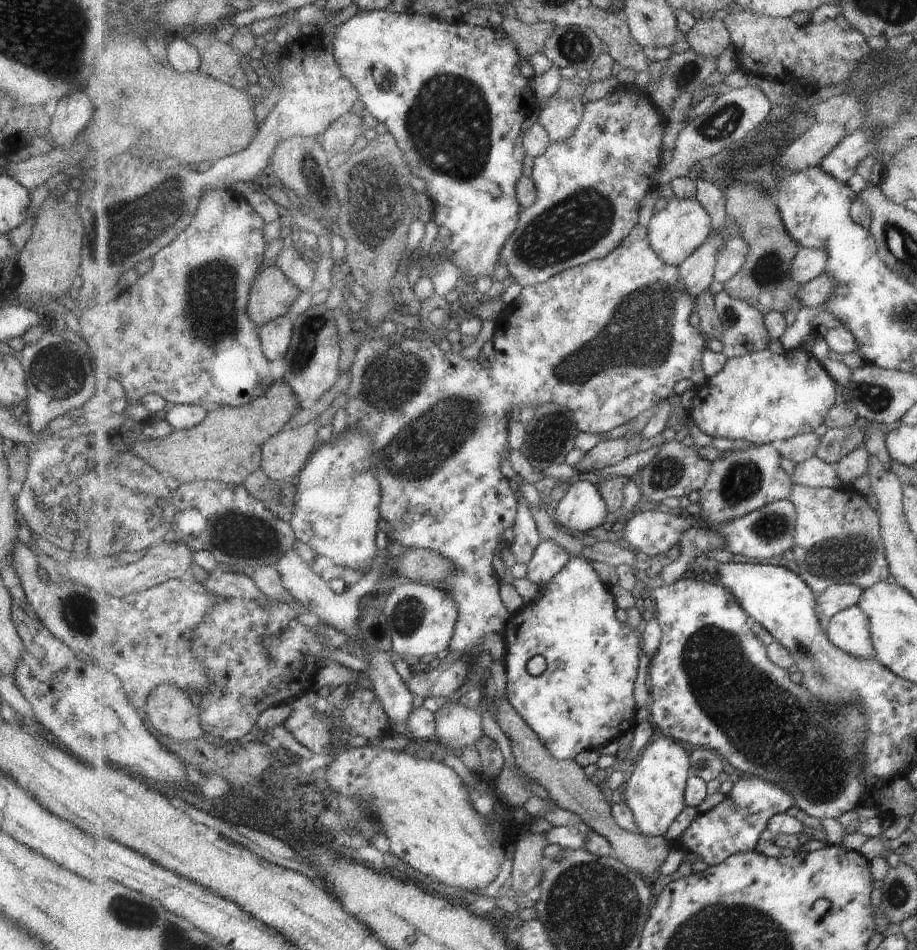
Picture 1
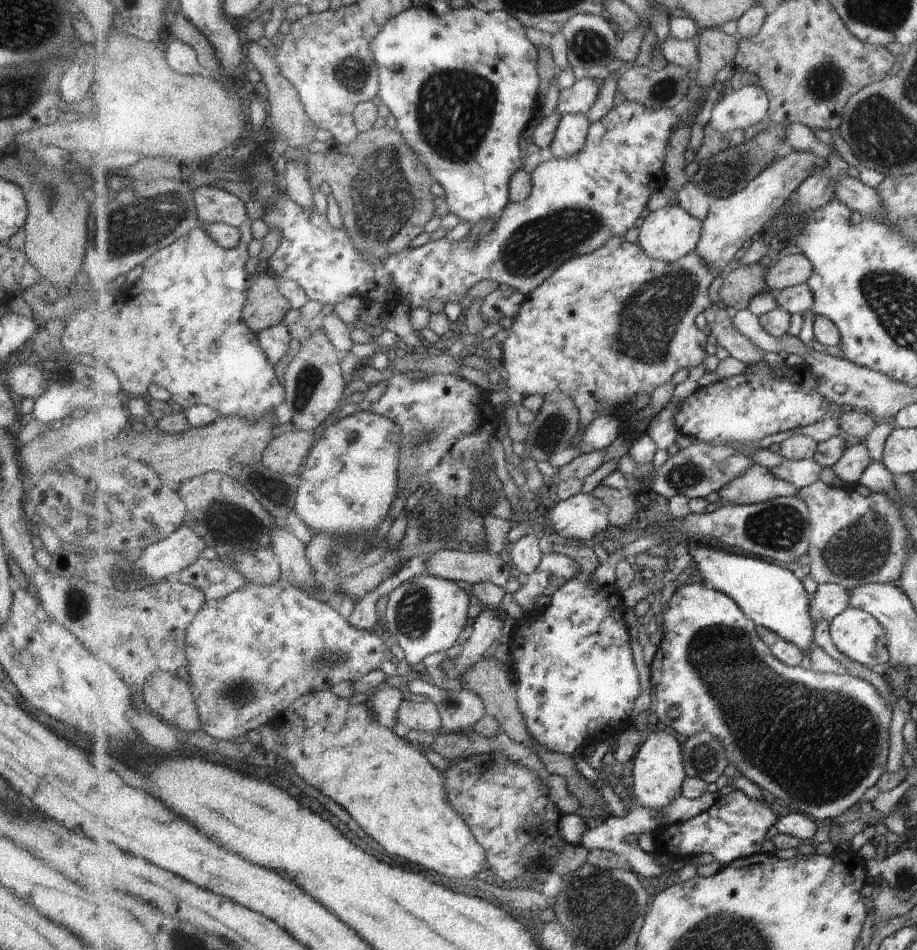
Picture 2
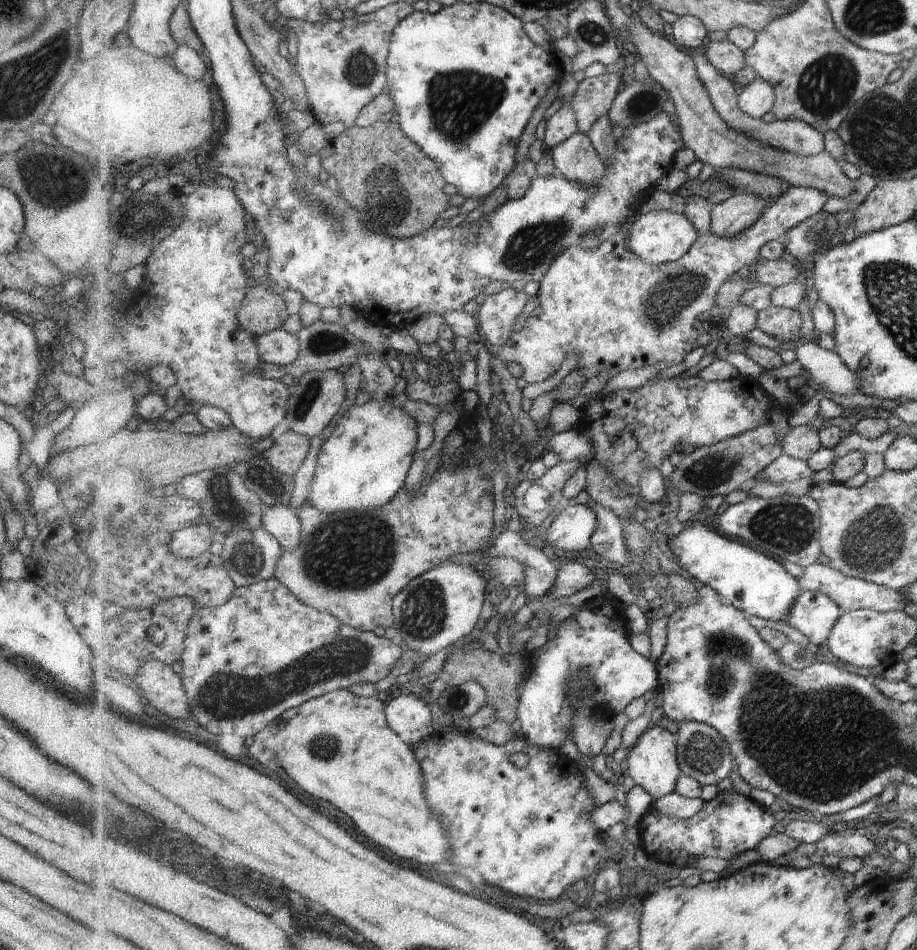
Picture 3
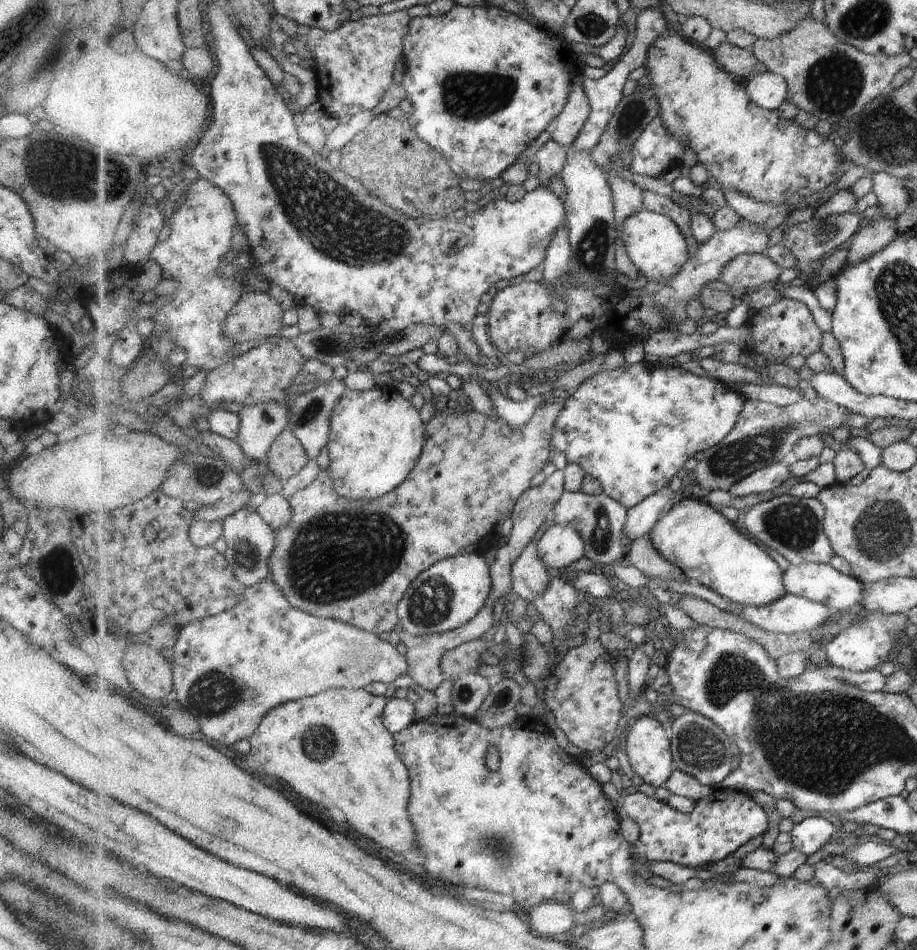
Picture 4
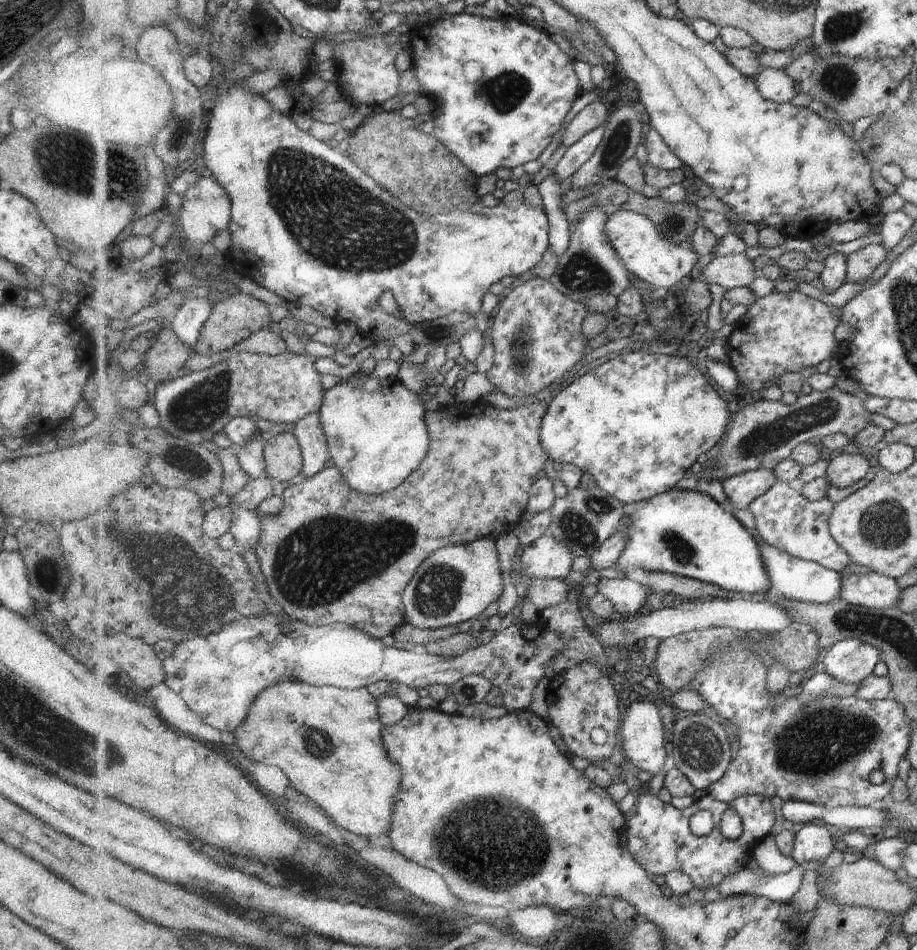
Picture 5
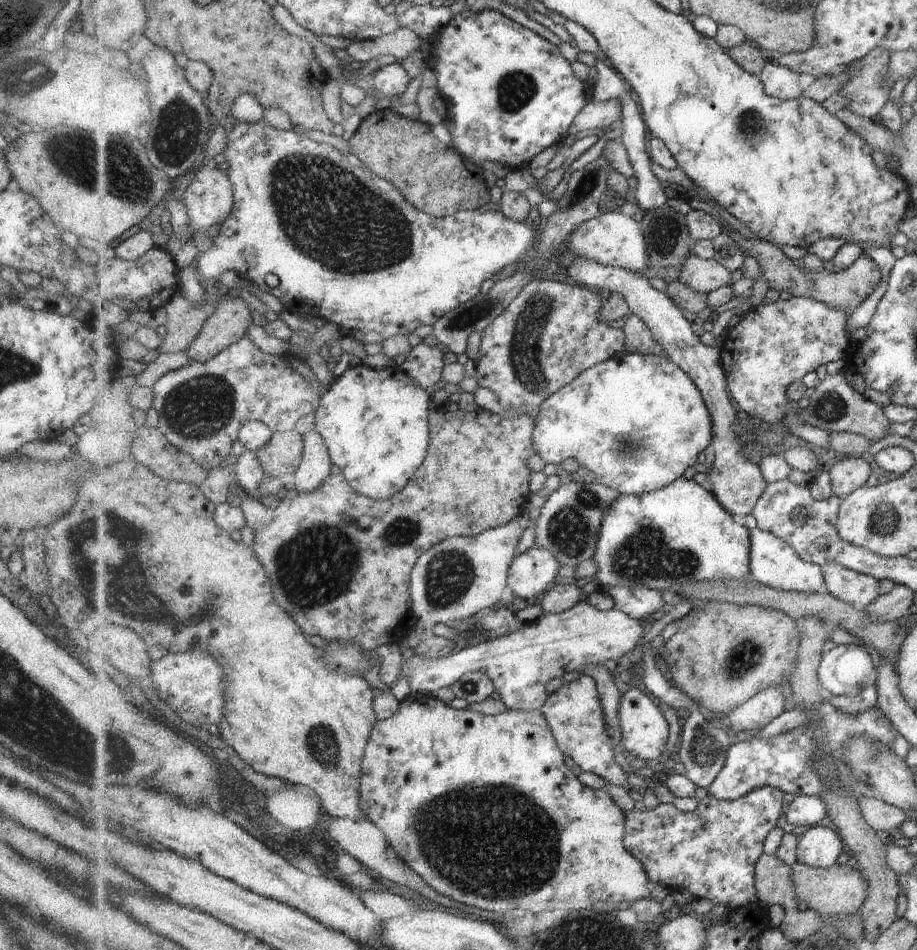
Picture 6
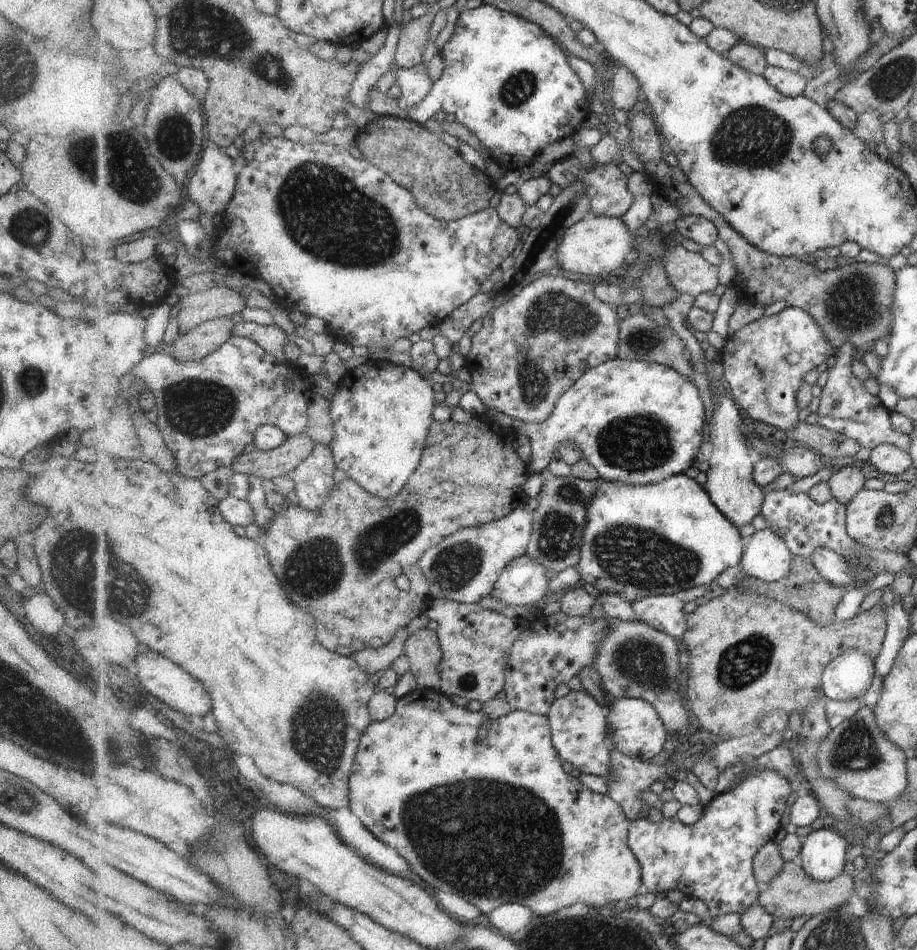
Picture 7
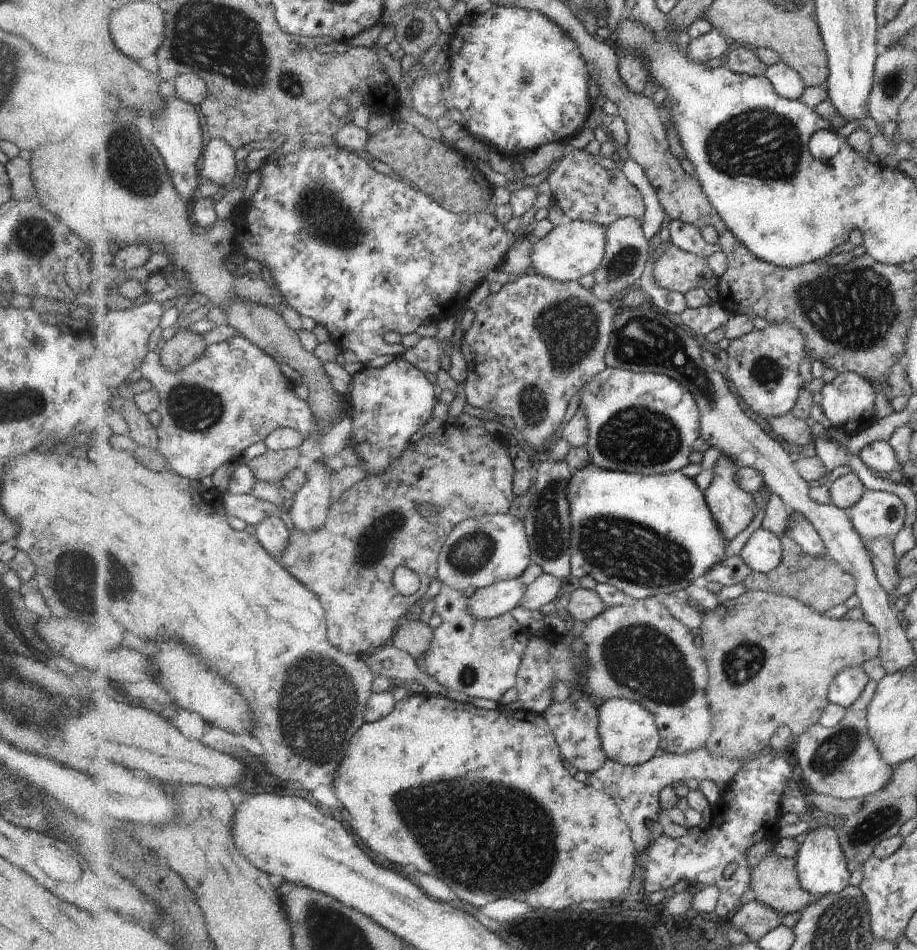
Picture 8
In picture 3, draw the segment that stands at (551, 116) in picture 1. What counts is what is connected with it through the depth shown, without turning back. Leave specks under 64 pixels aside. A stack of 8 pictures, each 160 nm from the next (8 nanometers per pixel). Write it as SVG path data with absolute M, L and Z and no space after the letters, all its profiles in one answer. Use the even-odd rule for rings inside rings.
M583 132L551 150L556 167L567 180L591 186L605 176L606 167L590 136Z

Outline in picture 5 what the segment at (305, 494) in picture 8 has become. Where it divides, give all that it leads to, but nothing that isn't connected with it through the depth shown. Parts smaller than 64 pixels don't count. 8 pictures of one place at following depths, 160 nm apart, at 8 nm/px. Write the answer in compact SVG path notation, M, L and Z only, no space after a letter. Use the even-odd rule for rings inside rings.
M319 413L307 415L295 424L293 434L297 437L304 458L303 474L315 476L327 466L329 458L328 438L322 427Z

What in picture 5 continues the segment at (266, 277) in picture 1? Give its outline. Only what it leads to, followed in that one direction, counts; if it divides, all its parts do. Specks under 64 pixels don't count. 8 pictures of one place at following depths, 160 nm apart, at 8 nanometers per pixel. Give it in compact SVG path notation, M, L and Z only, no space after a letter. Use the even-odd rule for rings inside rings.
M249 291L233 295L224 301L214 304L211 316L202 328L201 338L196 344L195 351L205 356L215 356L221 354L235 345L242 343L253 333L259 332L261 329L267 329L269 326L269 313L272 308L263 301L256 299Z

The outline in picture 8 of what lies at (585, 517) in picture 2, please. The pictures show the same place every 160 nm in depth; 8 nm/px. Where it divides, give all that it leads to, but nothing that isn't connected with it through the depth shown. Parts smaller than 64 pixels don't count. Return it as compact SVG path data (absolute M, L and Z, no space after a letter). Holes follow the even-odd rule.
M509 579L473 590L468 598L470 613L479 620L494 619L511 613L519 607L527 587L517 579Z

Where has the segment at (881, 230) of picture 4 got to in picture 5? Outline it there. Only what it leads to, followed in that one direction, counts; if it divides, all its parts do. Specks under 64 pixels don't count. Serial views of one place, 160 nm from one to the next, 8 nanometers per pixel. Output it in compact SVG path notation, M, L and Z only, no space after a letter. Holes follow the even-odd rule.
M883 243L867 245L848 255L847 283L863 283L885 262L887 250Z

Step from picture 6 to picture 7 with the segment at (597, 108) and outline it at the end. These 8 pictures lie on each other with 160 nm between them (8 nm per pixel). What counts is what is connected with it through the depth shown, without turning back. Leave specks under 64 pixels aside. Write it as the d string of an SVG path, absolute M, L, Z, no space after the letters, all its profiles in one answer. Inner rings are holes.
M619 65L618 70L613 74L611 90L606 94L605 101L613 104L628 113L637 104L637 92L640 82L626 66Z

